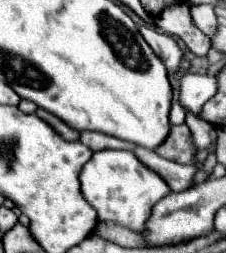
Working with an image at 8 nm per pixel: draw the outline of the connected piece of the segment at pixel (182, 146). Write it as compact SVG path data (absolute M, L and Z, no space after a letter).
M187 124L173 126L171 134L163 142L163 146L159 146L157 154L163 158L169 158L173 162L179 162L179 164L195 164L197 146L193 144L191 130L187 128Z

